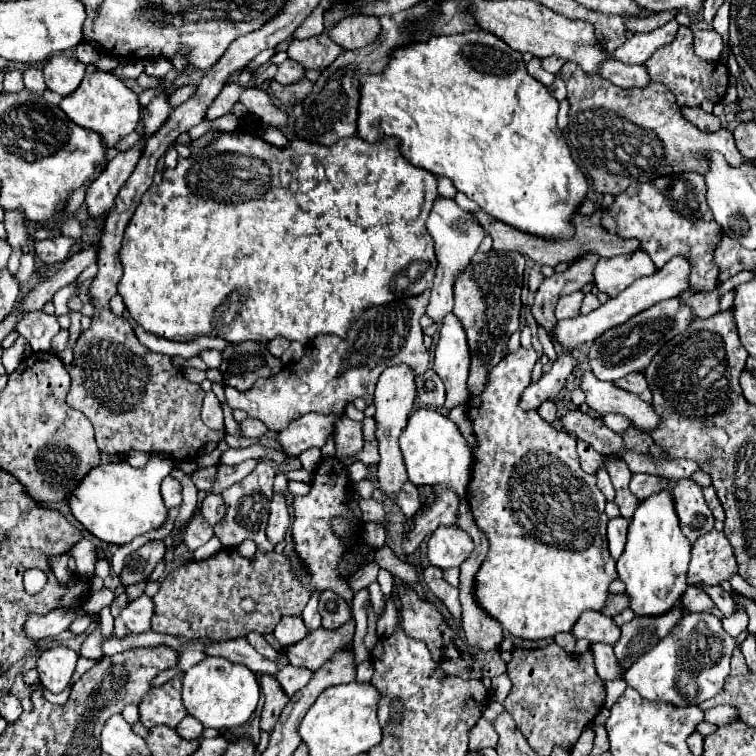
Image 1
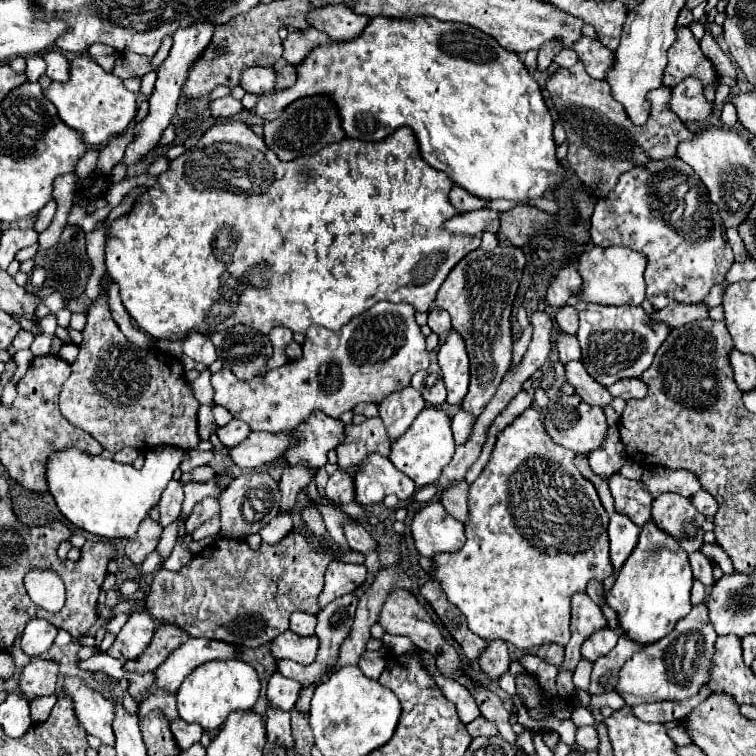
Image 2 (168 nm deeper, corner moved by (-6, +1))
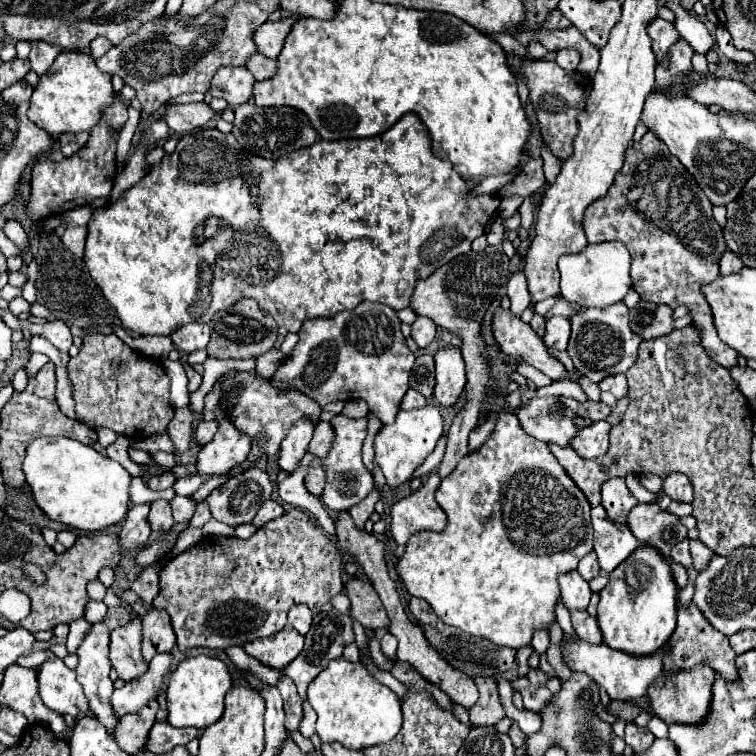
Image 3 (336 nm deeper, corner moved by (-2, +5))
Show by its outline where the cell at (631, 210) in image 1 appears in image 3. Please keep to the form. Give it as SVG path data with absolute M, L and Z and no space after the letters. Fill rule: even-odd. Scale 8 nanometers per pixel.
M648 131L640 141L632 143L626 149L626 159L624 159L624 167L616 173L612 189L598 201L594 201L586 213L584 213L584 231L588 237L588 243L600 243L600 241L622 241L626 245L626 249L632 255L632 281L634 281L634 291L644 299L644 301L654 301L654 303L666 303L668 307L675 309L680 303L690 307L690 315L694 317L694 325L700 329L702 335L702 345L708 351L708 355L722 367L732 369L738 365L738 351L734 351L732 347L724 345L716 333L716 327L712 323L712 309L706 303L706 297L702 295L702 285L704 279L716 279L718 277L718 261L720 255L726 251L726 241L722 235L720 225L714 221L712 217L712 203L706 199L704 191L696 185L696 181L690 177L690 207L682 205L678 199L668 197L666 199L666 211L660 207L658 195L656 195L656 185L654 179L658 177L658 181L662 181L666 175L678 175L682 171L678 171L676 167L672 167L670 163L674 163L672 159L666 159L666 165L656 163L656 157L672 157L672 153L668 151L668 147L664 143L660 143L660 139ZM674 207L680 209L680 213L684 215L684 219L666 219L666 213L670 213Z

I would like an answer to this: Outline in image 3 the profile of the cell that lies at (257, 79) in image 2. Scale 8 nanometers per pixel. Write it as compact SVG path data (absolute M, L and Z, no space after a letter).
M220 67L212 79L210 93L214 97L224 97L230 105L242 105L252 97L256 79L248 75L246 67Z

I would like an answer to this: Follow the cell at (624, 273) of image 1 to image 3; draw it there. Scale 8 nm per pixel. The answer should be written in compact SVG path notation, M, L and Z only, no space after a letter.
M620 241L586 245L576 255L564 255L558 261L560 269L560 293L566 301L578 303L580 307L608 307L626 297L632 289L630 277L630 253Z

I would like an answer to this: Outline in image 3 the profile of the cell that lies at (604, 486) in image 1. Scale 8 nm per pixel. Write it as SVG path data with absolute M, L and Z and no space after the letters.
M608 421L592 423L590 427L582 429L580 435L576 435L576 439L570 443L570 447L582 459L602 457L608 451L608 431L610 431L610 423Z

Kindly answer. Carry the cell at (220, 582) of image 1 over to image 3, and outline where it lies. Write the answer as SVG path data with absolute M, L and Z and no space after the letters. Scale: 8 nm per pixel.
M290 509L286 511L282 517L278 519L272 519L268 521L264 527L260 527L250 539L238 539L238 537L204 537L200 543L196 543L194 547L186 549L184 553L172 557L160 571L160 591L158 595L154 597L152 601L152 607L154 609L164 609L170 619L172 619L172 627L174 627L174 633L176 633L176 643L178 643L178 649L180 651L186 651L186 649L192 649L192 647L212 647L212 649L228 649L230 645L246 645L258 637L270 637L274 633L278 633L284 625L286 625L286 613L292 605L296 603L304 603L308 605L314 613L320 613L320 609L334 597L338 595L340 591L344 589L344 583L342 583L342 555L336 547L336 543L332 539L328 539L320 527L316 525L314 519L310 519L310 515L302 509Z

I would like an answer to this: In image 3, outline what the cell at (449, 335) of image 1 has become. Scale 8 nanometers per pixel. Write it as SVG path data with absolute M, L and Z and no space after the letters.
M444 347L436 355L436 387L434 387L434 399L450 407L456 403L460 393L466 385L466 371L464 371L464 359L460 355L458 347Z

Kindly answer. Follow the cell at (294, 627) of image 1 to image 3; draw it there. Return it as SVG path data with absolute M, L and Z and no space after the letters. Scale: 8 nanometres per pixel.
M294 605L294 607L288 611L288 623L290 623L300 635L306 635L308 629L310 629L310 623L312 623L312 611L310 611L306 605Z

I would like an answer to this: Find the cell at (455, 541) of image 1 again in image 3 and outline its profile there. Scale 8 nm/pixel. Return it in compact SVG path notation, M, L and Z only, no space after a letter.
M434 473L418 491L394 503L390 531L398 545L406 545L408 539L418 531L446 529L448 517L434 499L438 485L440 485L440 477Z

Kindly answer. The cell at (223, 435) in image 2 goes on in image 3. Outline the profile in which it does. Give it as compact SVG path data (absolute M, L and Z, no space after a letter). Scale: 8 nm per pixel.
M200 421L196 425L196 441L206 445L210 439L214 439L214 435L218 433L218 421Z

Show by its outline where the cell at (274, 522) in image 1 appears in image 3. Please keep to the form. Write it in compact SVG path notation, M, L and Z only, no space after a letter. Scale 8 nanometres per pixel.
M306 419L296 423L296 427L292 427L292 431L286 435L282 447L280 447L280 469L286 473L294 473L300 465L300 459L308 453L308 443L312 439L312 431L314 431L314 423L308 423Z

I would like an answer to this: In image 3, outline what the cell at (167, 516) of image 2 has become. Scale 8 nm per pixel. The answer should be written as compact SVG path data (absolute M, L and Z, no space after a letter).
M158 499L150 507L152 509L150 509L150 515L148 515L148 523L150 523L152 531L168 531L174 525L170 501L168 499Z

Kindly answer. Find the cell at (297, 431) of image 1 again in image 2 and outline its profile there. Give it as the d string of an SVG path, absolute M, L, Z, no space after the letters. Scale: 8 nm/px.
M254 431L248 435L248 439L244 439L244 443L228 449L228 457L240 469L258 469L260 465L282 459L290 443L294 443L292 433L274 435Z

